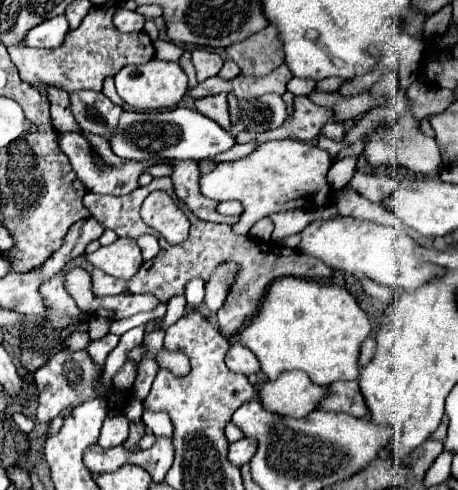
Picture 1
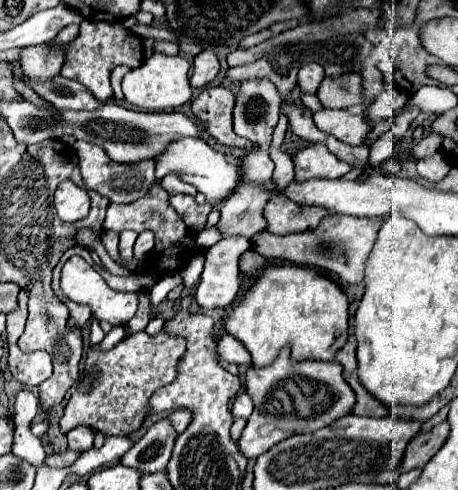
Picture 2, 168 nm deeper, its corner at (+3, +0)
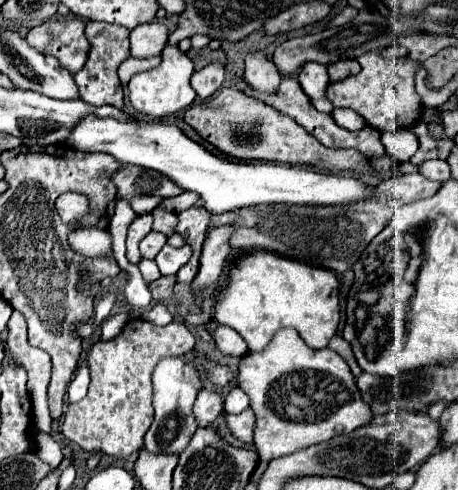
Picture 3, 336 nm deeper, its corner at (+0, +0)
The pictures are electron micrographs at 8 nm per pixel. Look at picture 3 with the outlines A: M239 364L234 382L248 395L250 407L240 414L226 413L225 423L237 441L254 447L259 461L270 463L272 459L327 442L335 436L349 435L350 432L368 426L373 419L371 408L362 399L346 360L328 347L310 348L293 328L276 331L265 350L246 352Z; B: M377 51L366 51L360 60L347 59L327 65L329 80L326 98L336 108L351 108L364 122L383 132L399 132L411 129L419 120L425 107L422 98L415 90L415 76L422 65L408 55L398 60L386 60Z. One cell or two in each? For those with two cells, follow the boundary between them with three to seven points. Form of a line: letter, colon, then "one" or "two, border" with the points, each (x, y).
A: two, border (249, 407), (254, 414), (252, 445)
B: two, border (360, 60), (360, 68), (357, 72), (338, 81), (331, 82)

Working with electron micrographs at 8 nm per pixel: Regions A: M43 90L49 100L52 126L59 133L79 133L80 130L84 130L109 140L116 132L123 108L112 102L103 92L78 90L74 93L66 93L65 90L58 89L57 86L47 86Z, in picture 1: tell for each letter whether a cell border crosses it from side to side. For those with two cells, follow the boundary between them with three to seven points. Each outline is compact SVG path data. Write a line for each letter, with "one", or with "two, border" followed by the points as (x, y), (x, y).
A: two, border (69, 93), (69, 108), (75, 122), (81, 129)

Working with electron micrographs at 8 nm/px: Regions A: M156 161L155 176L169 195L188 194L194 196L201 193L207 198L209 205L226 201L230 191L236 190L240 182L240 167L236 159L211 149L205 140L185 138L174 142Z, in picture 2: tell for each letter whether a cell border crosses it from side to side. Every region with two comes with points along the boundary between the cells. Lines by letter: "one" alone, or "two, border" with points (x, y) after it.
A: two, border (160, 181), (166, 174), (175, 172), (198, 191)

